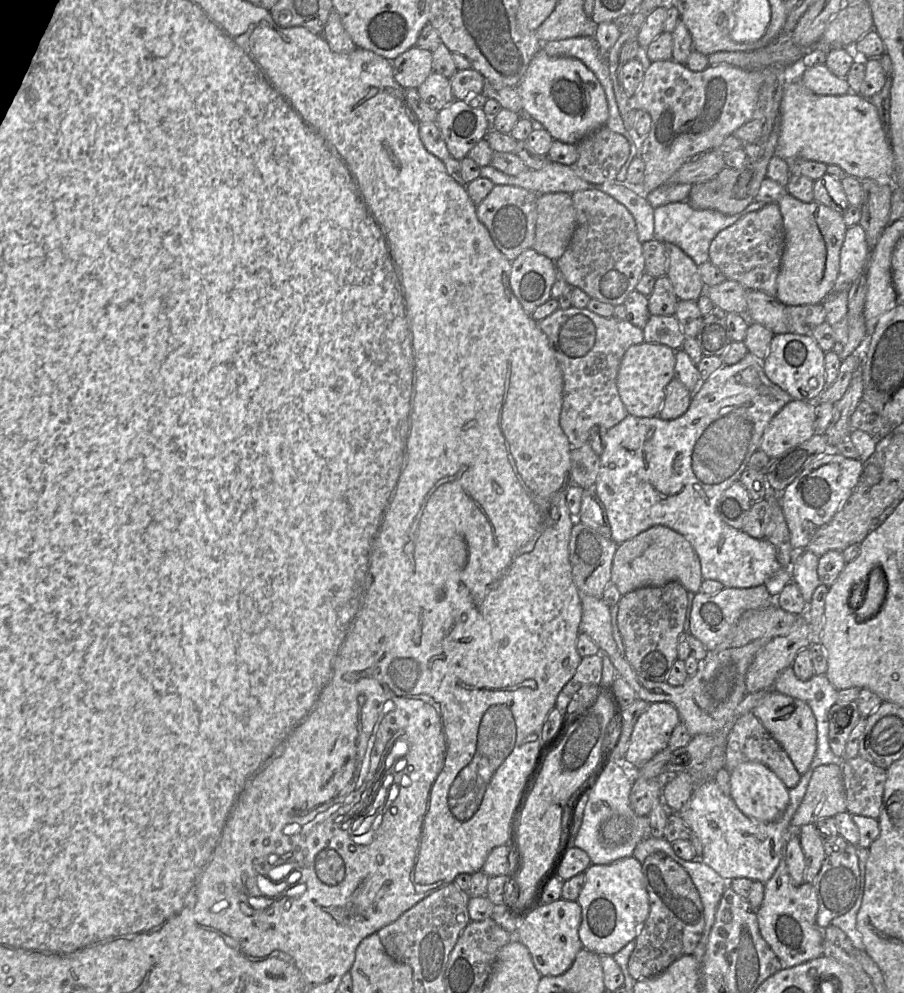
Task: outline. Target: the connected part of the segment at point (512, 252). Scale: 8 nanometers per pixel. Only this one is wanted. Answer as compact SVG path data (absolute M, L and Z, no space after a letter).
M494 185L476 207L478 220L487 228L495 246L510 262L525 250L532 249L537 221L537 197L538 195L521 187Z

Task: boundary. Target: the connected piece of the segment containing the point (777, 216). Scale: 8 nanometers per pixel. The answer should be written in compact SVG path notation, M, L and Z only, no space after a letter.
M766 203L731 226L720 231L709 245L709 262L728 280L740 283L747 290L777 296L777 276L784 251L785 231L778 203Z

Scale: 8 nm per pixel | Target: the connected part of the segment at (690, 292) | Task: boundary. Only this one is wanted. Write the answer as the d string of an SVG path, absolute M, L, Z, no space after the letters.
M664 242L667 255L666 276L679 300L697 301L705 293L698 265L678 246Z

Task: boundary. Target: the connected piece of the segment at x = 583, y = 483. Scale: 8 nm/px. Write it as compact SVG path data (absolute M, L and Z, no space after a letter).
M589 443L580 447L571 447L570 471L571 483L584 490L593 490L600 467L600 456Z

